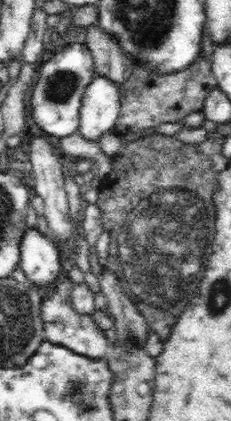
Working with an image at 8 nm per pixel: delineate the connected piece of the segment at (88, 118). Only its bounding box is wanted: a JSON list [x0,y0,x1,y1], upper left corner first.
[77,77,120,145]

